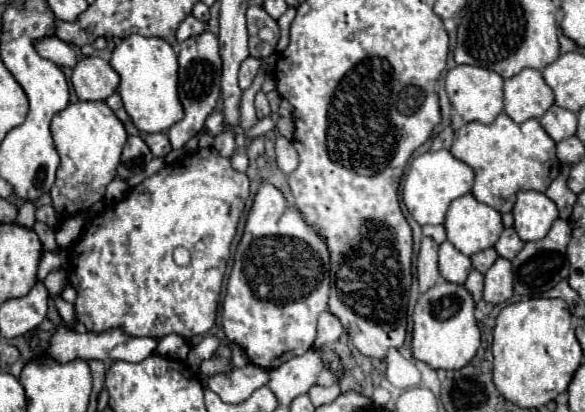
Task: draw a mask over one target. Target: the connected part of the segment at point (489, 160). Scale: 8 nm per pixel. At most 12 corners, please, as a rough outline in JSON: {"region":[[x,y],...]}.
{"region":[[539,120],[457,130],[451,154],[471,166],[471,194],[511,212],[521,190],[559,174]]}

